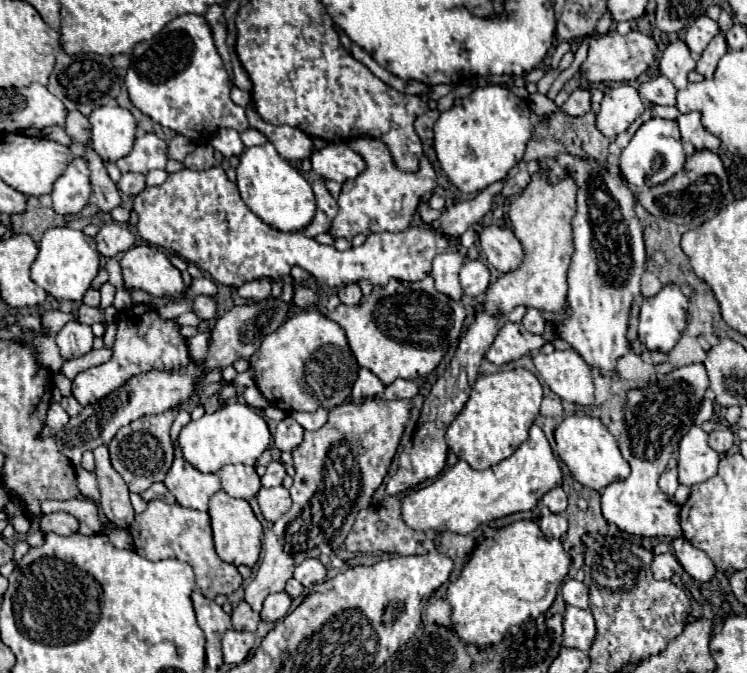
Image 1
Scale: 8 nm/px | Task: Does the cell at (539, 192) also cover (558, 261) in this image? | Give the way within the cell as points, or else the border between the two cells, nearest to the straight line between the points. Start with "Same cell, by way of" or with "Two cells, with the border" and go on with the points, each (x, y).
Same cell, by way of (550, 265)

